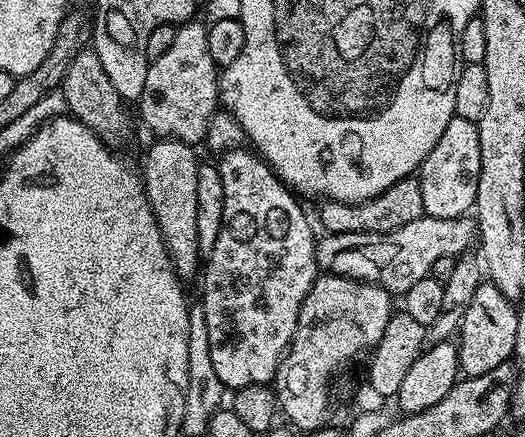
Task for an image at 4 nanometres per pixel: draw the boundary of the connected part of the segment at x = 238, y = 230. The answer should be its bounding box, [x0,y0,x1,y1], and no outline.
[201,148,321,392]

